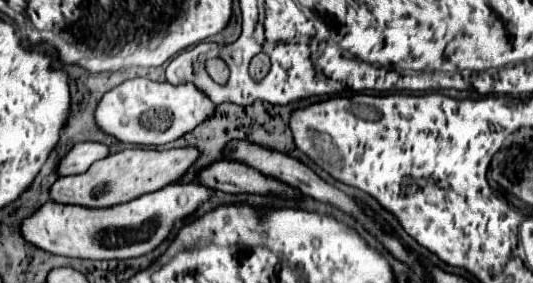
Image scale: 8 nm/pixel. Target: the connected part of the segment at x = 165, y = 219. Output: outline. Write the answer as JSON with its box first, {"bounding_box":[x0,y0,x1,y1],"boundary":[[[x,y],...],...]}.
{"bounding_box":[22,183,214,259],"boundary":[[[172,183],[162,191],[154,191],[122,203],[118,207],[82,207],[64,203],[46,203],[32,217],[24,219],[22,235],[36,247],[54,255],[78,259],[134,259],[162,245],[174,225],[194,215],[198,207],[214,195],[214,189],[200,183]]]}

